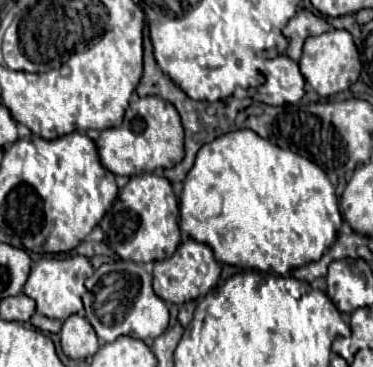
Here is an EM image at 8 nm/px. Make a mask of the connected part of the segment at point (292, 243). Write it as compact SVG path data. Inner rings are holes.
M251 129L225 133L199 149L195 165L183 183L179 211L181 231L185 231L195 241L207 243L213 249L217 261L257 271L269 269L283 277L291 275L291 271L301 265L317 261L325 249L331 247L343 223L335 187L331 185L325 171L299 153L273 145Z

